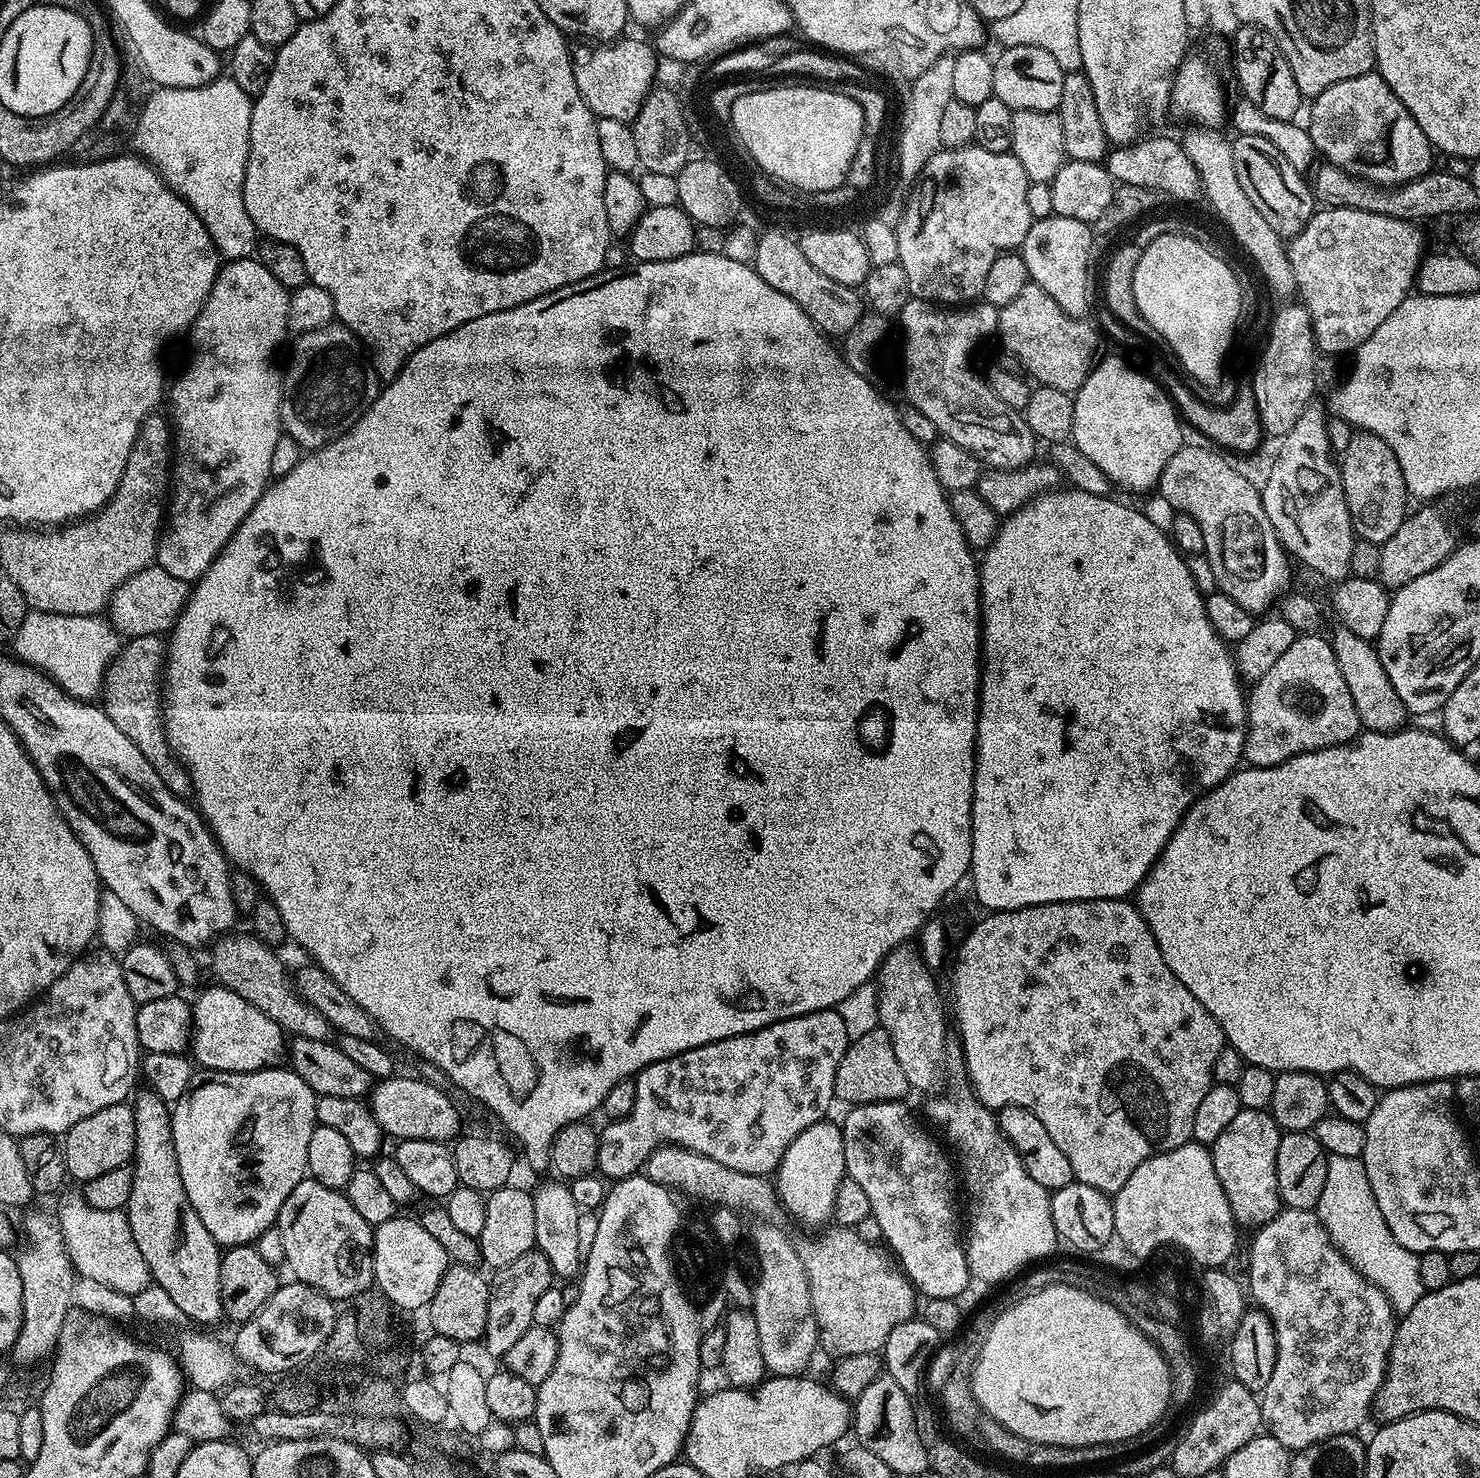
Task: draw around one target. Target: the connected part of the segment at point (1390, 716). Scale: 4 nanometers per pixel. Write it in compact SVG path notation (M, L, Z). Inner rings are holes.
M1336 626L1330 635L1330 643L1336 655L1338 670L1342 670L1342 678L1346 678L1346 686L1350 689L1354 710L1358 710L1361 729L1370 732L1398 732L1405 727L1409 712L1386 676L1386 670L1379 660L1377 645L1371 640L1358 638L1358 634L1343 626Z

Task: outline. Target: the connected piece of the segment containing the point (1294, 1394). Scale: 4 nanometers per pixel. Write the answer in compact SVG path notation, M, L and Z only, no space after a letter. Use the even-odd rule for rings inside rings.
M1281 1207L1280 1213L1270 1222L1263 1224L1261 1228L1255 1229L1253 1236L1256 1237L1253 1238L1252 1249L1248 1252L1248 1282L1246 1280L1246 1288L1250 1293L1251 1303L1268 1317L1276 1335L1274 1374L1270 1374L1270 1382L1266 1382L1263 1393L1259 1397L1262 1424L1267 1435L1274 1437L1278 1442L1282 1442L1282 1446L1286 1449L1299 1450L1314 1446L1326 1438L1351 1436L1359 1433L1361 1431L1359 1428L1367 1422L1368 1415L1370 1417L1373 1415L1376 1396L1380 1392L1384 1375L1388 1372L1392 1347L1394 1346L1394 1334L1398 1323L1397 1313L1392 1311L1392 1304L1386 1298L1384 1291L1372 1281L1367 1280L1340 1253L1339 1248L1330 1238L1330 1234L1324 1228L1324 1224L1315 1211Z

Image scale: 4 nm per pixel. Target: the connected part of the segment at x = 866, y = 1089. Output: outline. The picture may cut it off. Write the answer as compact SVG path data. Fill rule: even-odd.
M877 1027L870 1034L862 1034L862 1038L851 1041L842 1054L842 1062L838 1062L838 1074L834 1074L835 1099L845 1100L845 1105L873 1104L887 1100L903 1101L904 1095L910 1092L906 1082L906 1074L902 1074L902 1066L898 1058L894 1058L894 1046L886 1030Z

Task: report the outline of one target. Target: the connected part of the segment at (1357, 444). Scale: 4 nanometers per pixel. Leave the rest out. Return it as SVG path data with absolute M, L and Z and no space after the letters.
M1359 430L1353 431L1351 434L1353 436L1349 438L1348 445L1344 448L1344 457L1339 457L1338 467L1340 481L1344 487L1346 506L1350 510L1352 519L1352 531L1359 539L1379 546L1390 538L1394 538L1398 526L1402 526L1405 516L1409 515L1408 487L1402 478L1402 466L1398 466L1398 458L1394 458L1394 450L1390 450L1390 446L1386 446L1386 442L1382 442L1382 438Z

